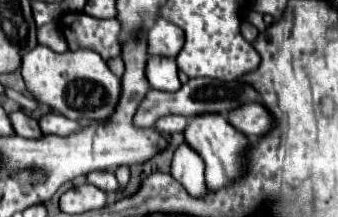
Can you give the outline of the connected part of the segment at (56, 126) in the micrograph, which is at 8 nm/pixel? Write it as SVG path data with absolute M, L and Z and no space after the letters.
M47 112L45 116L41 116L39 126L41 126L43 134L57 134L57 136L69 136L81 128L79 122L69 120L57 112Z

